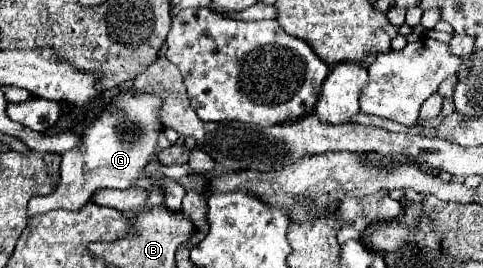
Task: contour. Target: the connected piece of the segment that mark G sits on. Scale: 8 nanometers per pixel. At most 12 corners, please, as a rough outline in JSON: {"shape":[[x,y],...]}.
{"shape":[[127,94],[63,154],[57,190],[27,222],[129,188],[155,156],[159,98]]}

